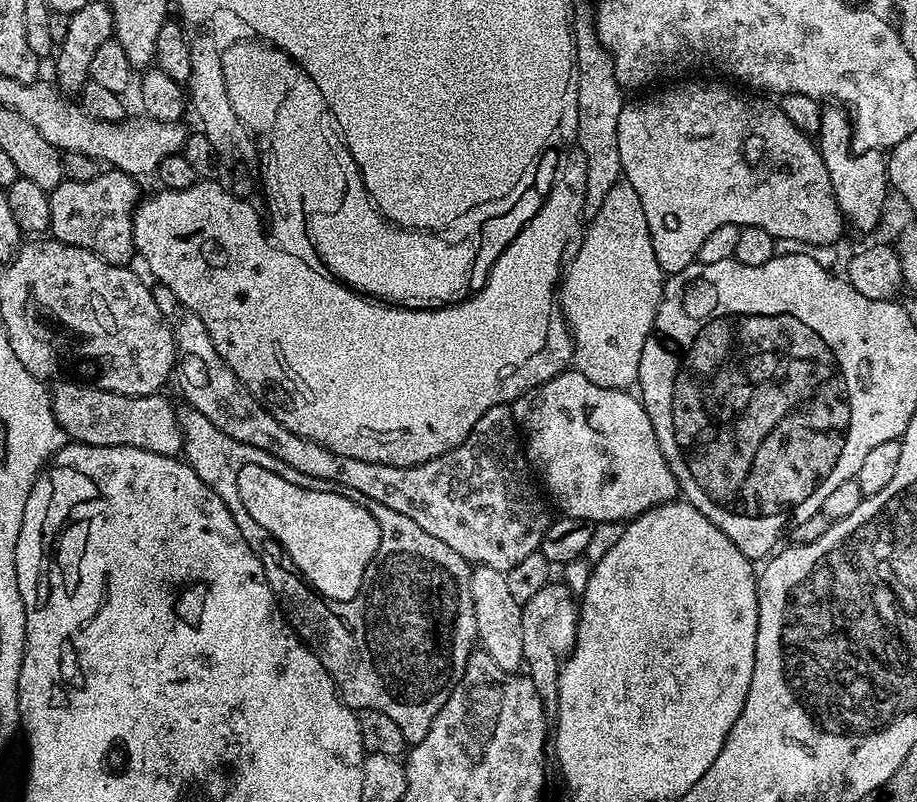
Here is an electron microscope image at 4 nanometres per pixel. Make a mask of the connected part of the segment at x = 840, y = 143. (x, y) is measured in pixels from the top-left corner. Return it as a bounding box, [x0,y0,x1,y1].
[818,106,890,232]

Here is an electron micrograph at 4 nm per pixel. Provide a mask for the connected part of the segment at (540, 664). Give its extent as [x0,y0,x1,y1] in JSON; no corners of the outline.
[522,582,580,702]

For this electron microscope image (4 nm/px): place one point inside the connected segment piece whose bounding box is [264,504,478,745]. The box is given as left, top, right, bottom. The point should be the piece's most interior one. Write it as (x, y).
(411, 631)

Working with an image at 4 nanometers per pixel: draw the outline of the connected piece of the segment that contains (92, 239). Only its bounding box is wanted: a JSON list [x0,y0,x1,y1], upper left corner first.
[49,168,142,265]

